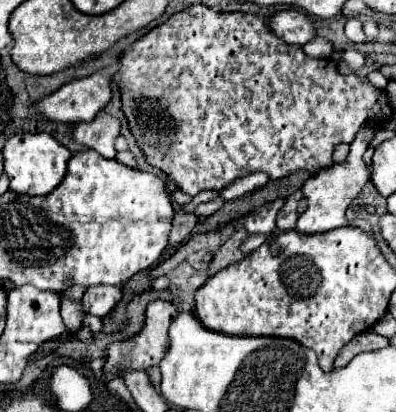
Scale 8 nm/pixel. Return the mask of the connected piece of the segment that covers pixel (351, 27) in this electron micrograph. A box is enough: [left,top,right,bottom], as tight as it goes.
[344,18,366,42]

